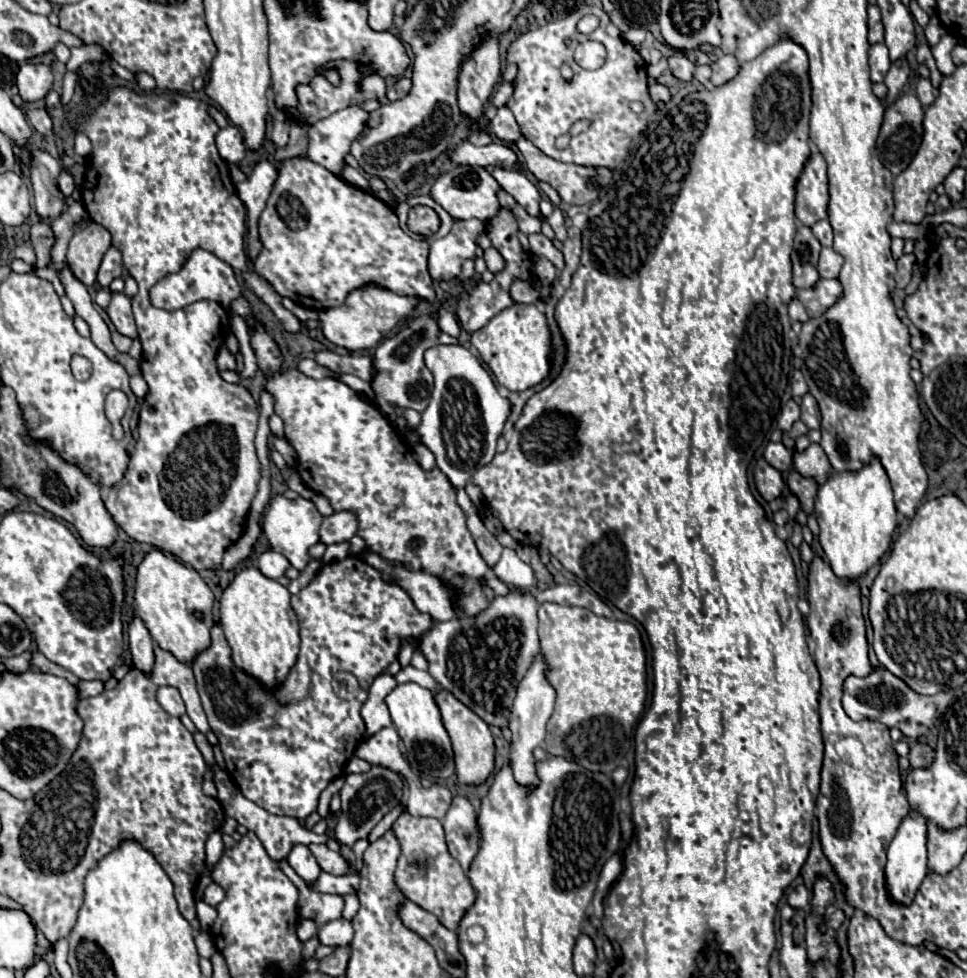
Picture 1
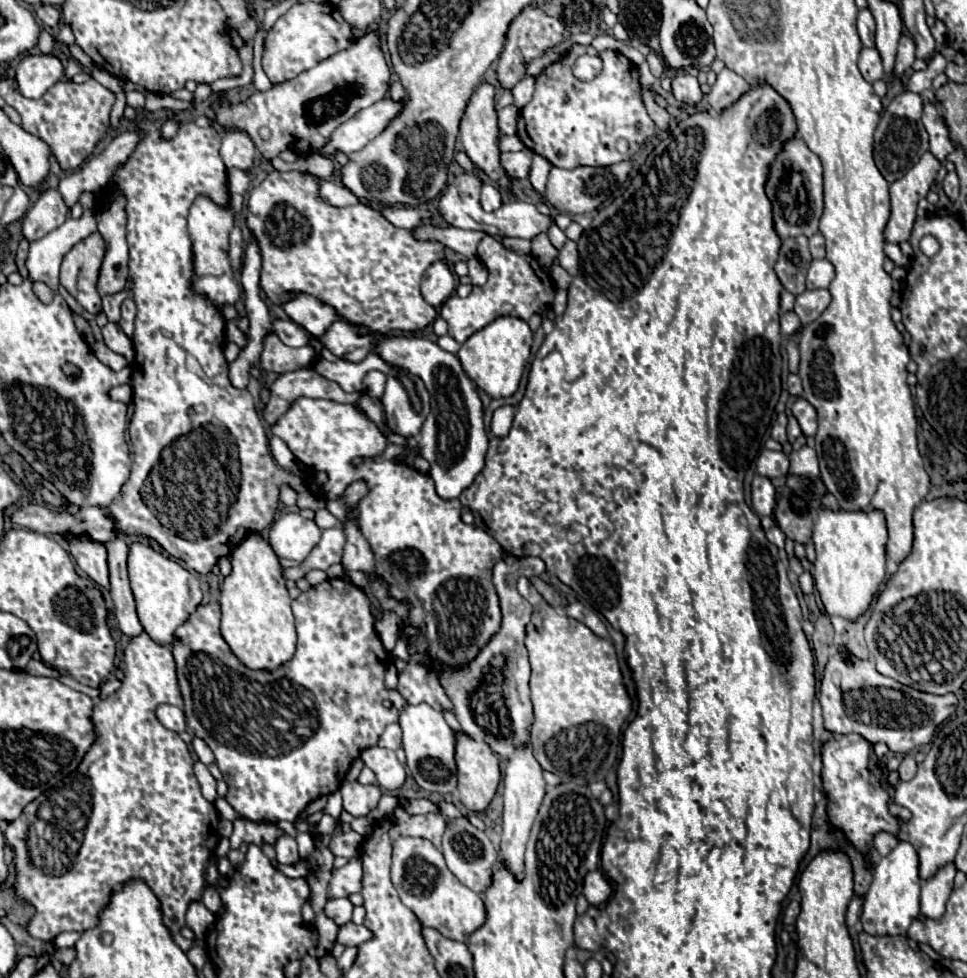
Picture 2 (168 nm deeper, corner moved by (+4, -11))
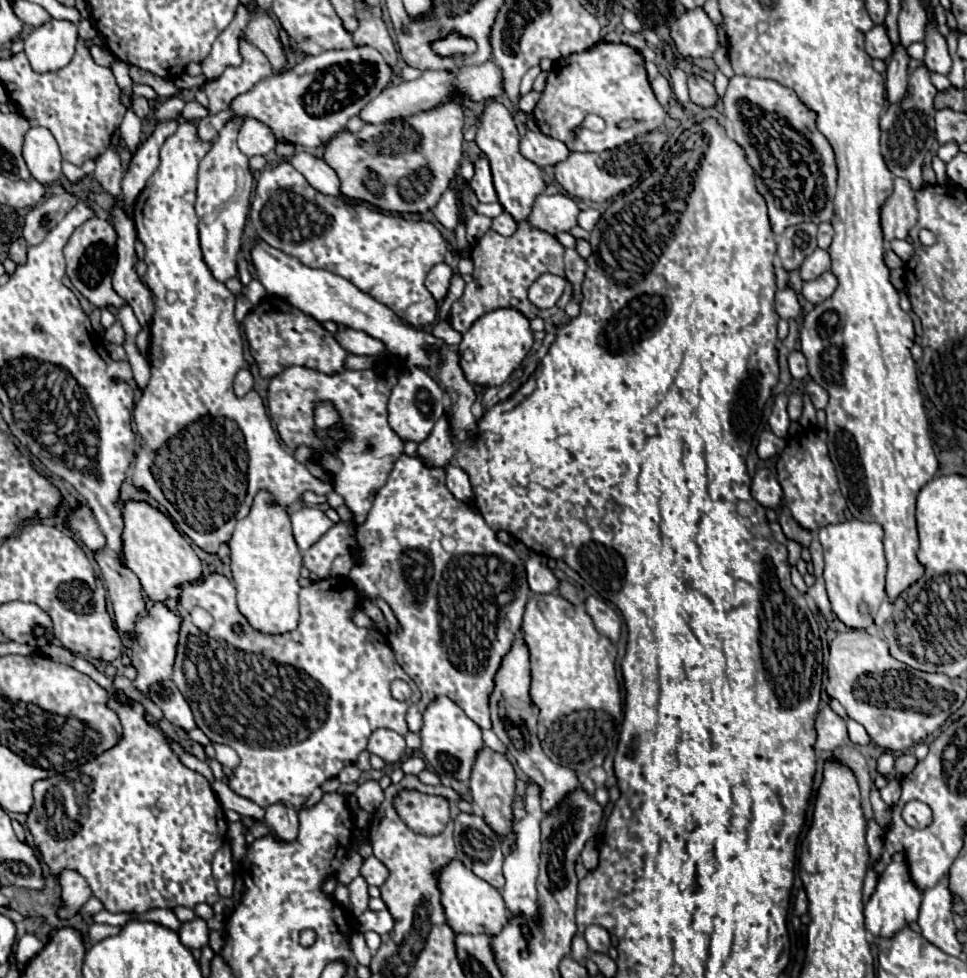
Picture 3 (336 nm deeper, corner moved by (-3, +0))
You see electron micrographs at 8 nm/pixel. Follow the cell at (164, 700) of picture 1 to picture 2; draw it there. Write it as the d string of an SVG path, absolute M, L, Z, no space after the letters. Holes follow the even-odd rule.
M163 703L157 707L157 719L171 731L175 733L183 733L187 731L187 723L185 723L185 717L183 717L183 711L175 705L169 705L169 703Z

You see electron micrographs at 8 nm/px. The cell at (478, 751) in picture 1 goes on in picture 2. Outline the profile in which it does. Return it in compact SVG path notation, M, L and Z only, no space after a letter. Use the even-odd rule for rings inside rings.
M459 735L455 759L457 759L457 777L459 777L459 799L461 799L461 803L469 811L477 811L477 813L485 811L489 807L491 799L495 797L499 781L501 781L497 755L487 747L487 743L471 739L469 735Z

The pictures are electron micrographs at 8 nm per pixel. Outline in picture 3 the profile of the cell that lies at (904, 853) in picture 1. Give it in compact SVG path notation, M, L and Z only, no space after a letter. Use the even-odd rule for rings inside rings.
M900 850L892 856L890 864L880 874L878 886L876 886L872 898L868 900L868 904L864 906L866 928L874 936L890 938L894 932L902 930L904 926L908 926L910 922L914 922L918 918L920 904L922 904L922 890L914 884L912 876L910 876L910 866L908 866L908 860L906 860L906 852Z

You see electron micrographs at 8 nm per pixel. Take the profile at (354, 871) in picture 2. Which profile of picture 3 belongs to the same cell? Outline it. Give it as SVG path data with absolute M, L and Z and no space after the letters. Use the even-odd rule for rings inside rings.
M368 856L368 858L364 858L364 862L362 862L360 876L362 876L368 884L372 884L372 886L382 886L384 880L388 878L388 870L386 870L386 866L384 866L378 858Z

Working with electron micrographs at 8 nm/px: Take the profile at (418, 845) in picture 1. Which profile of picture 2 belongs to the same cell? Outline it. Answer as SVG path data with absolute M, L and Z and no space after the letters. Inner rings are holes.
M403 837L393 843L391 879L401 901L419 917L423 927L437 929L447 939L467 941L467 937L485 923L487 911L483 897L465 887L447 869L443 853L427 839Z

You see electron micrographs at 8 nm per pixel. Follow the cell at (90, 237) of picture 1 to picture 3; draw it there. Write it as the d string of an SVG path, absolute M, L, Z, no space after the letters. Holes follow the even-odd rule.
M92 218L82 226L78 226L64 248L64 258L66 258L66 274L70 282L74 284L74 288L80 290L84 298L88 298L90 304L98 308L102 306L118 308L124 304L124 300L114 292L110 284L110 276L116 266L116 232L108 220Z

